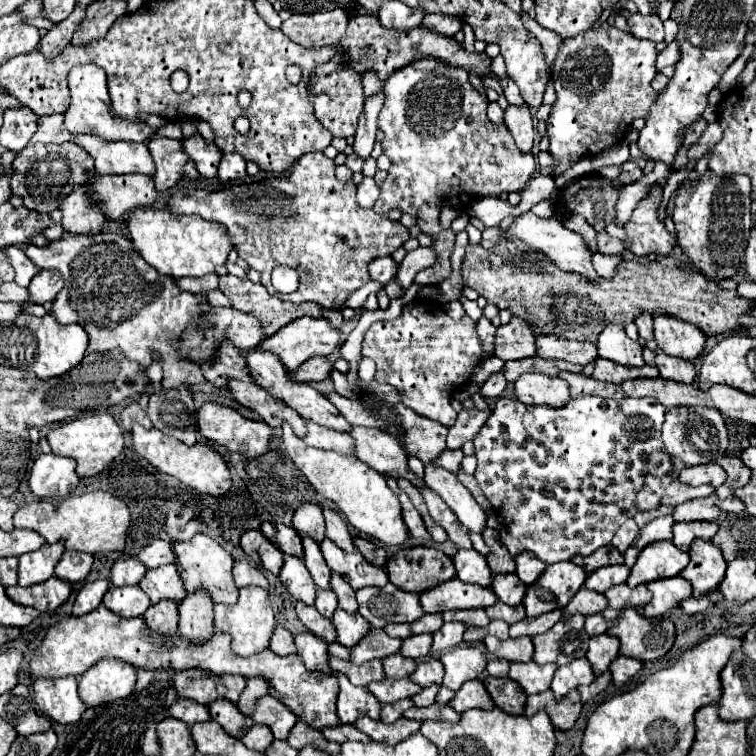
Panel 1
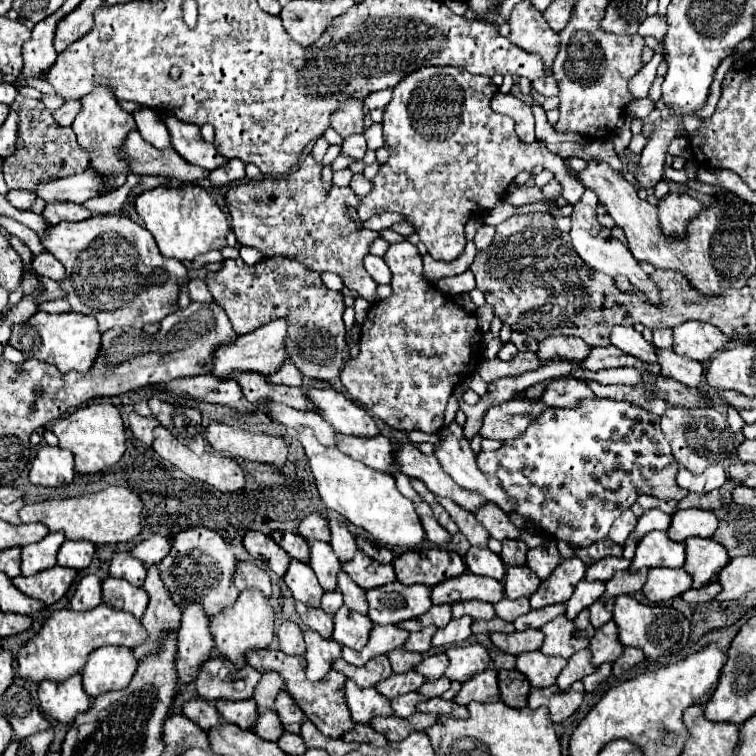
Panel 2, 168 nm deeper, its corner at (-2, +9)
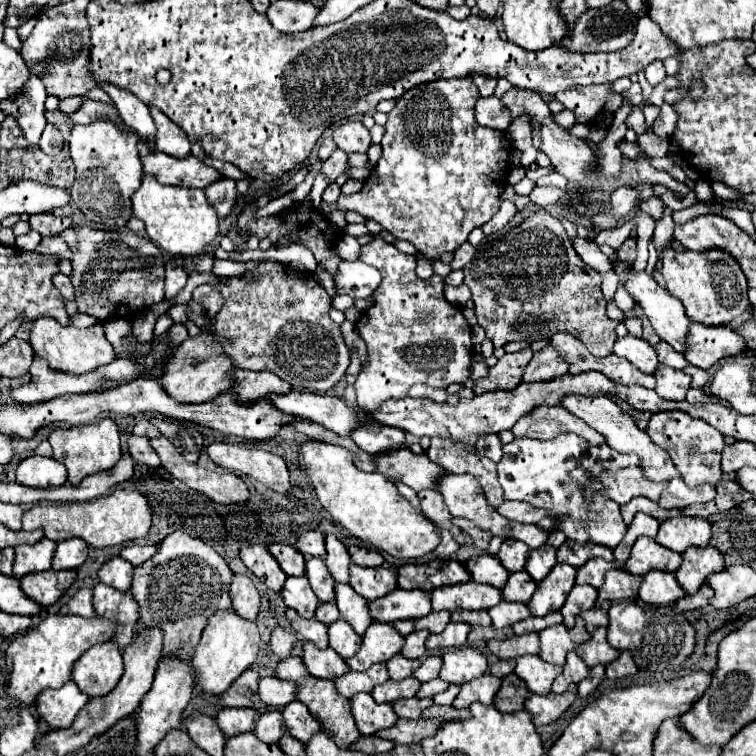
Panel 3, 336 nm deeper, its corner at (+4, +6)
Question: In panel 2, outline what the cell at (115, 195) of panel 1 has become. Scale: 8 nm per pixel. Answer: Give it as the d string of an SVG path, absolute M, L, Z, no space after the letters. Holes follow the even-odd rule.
M88 168L82 174L74 174L70 178L58 178L46 184L38 184L38 190L34 190L34 194L42 198L46 204L50 202L82 204L88 198L98 196L102 192L104 182L106 180L102 176L98 176L92 168Z

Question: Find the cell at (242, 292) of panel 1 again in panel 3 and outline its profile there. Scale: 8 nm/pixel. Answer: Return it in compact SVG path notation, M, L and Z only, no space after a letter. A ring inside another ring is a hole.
M268 259L260 261L254 269L242 275L226 277L226 281L214 283L214 287L224 297L224 305L216 315L214 331L222 337L228 355L234 357L238 367L272 371L278 377L286 379L292 389L300 391L326 391L334 387L340 377L346 375L346 369L350 365L350 353L340 333L340 325L336 325L328 315L332 299L328 297L326 289L314 279L314 275Z

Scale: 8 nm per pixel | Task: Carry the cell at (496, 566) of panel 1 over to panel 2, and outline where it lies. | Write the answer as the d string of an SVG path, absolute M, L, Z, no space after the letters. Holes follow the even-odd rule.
M504 540L504 548L500 552L500 558L506 566L522 566L526 564L526 552L530 550L526 542L520 540Z

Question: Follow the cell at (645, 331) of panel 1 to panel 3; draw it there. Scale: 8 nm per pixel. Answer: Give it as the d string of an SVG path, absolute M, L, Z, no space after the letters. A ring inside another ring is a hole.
M658 341L656 345L654 345L654 349L656 349L656 353L658 353L658 361L660 363L664 363L664 365L670 365L670 367L676 367L676 369L684 369L688 363L684 361L684 357L678 353L678 351L674 351L668 343L664 343L664 341Z

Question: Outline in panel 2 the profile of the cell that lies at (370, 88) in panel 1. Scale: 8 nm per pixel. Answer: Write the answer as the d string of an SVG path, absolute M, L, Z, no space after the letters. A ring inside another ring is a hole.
M380 90L380 92L372 92L366 100L364 100L364 108L374 110L374 108L386 108L386 104L390 104L392 98L392 90Z

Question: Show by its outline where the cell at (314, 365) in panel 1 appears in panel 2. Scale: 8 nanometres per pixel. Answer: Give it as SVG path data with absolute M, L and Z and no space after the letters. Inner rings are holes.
M284 362L280 366L280 370L276 370L274 374L266 376L268 382L274 382L274 384L284 384L284 386L300 386L302 384L302 374L298 372L296 366L292 366L292 362Z

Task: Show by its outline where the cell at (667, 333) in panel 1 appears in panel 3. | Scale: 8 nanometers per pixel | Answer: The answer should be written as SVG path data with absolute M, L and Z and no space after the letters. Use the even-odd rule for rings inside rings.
M696 321L690 323L686 341L688 343L686 343L684 359L700 369L708 369L714 363L718 363L718 359L736 355L746 349L742 337L736 335L732 329L726 329L724 325L708 327Z

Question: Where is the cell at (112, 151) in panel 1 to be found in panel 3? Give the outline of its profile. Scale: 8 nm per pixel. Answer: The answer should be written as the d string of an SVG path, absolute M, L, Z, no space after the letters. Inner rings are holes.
M138 141L138 151L142 159L144 173L152 173L162 185L178 185L178 187L206 187L212 181L220 179L220 173L214 167L204 165L196 157L188 157L188 161L176 161L166 153L150 151L144 141Z

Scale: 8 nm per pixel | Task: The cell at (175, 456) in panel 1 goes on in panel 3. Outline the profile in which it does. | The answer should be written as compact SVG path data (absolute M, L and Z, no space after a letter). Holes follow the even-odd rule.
M164 435L150 439L150 445L156 449L162 467L166 467L172 477L184 481L190 489L204 493L214 503L232 505L248 499L248 487L242 477L228 471L210 471L198 463L188 463Z

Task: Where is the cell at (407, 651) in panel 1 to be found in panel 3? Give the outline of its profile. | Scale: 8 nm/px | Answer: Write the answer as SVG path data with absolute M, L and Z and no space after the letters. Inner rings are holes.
M424 629L424 631L414 631L414 633L410 633L408 637L406 637L406 643L404 643L404 647L402 647L402 655L406 657L406 659L420 659L420 657L424 657L424 653L426 653L426 649L424 649L424 641L428 639L428 631Z

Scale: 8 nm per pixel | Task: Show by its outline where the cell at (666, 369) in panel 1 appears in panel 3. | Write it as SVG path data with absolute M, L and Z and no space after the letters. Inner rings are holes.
M658 365L656 373L656 393L664 399L672 399L672 401L684 401L686 399L686 391L690 389L690 377L680 371L680 369L672 369L666 365Z

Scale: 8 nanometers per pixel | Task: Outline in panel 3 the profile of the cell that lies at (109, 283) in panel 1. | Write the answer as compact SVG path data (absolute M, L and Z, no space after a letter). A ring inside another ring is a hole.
M88 225L76 227L78 249L72 253L72 285L76 307L98 321L132 319L164 297L162 251L148 239L128 231L102 231Z

